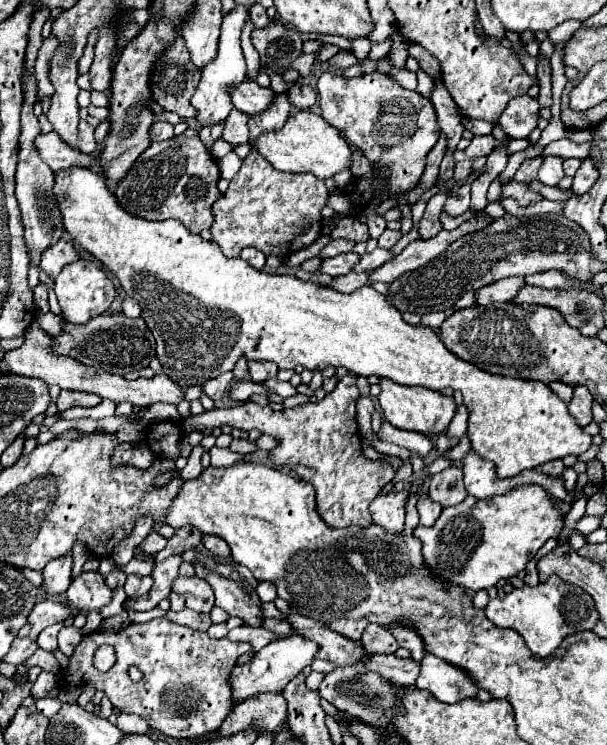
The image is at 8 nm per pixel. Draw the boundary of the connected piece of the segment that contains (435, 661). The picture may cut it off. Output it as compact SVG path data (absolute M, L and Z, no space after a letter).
M433 655L423 657L421 675L417 677L415 687L429 691L441 703L457 703L459 699L475 697L479 691L465 671Z

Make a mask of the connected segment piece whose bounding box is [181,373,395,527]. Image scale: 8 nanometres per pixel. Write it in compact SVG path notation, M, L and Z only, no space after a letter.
M347 373L343 379L339 379L337 389L317 403L273 411L271 407L261 407L247 401L231 409L211 409L201 415L189 415L181 421L181 429L191 433L231 425L243 431L257 429L267 435L277 435L279 445L271 451L271 461L275 465L287 465L303 481L309 481L315 487L317 507L325 523L329 527L369 527L373 523L369 515L369 503L393 479L395 471L389 463L371 461L361 451L361 439L355 421L355 401L359 399L355 379L357 375Z

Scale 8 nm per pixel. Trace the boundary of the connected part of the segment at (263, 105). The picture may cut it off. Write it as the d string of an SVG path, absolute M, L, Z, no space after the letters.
M245 79L237 87L231 87L233 107L247 113L247 115L255 115L259 111L265 111L269 107L269 103L273 101L273 97L275 97L275 93L271 89L259 87L251 79Z

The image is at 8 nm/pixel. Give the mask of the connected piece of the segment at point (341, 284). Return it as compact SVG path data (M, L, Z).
M347 273L347 275L341 275L341 277L333 277L333 281L327 285L335 291L341 291L341 293L353 293L355 289L367 285L367 279L369 279L369 273Z

